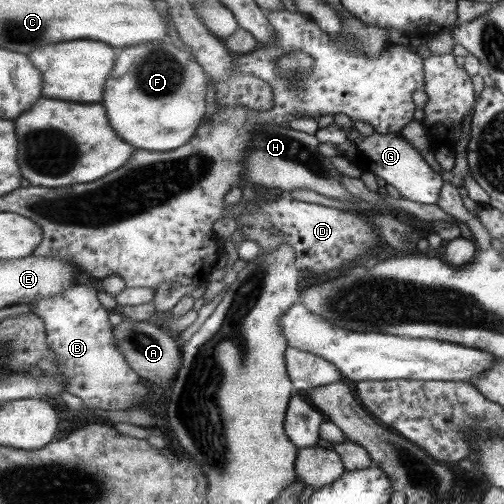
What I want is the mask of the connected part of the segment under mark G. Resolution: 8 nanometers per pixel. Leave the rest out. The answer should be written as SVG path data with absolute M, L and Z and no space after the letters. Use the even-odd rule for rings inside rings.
M332 123L315 132L317 138L326 144L332 144L340 155L350 160L354 166L358 166L363 172L374 172L375 176L383 178L387 184L391 184L398 190L402 198L408 198L412 202L420 204L436 204L438 194L441 194L442 177L436 174L428 162L406 142L398 133L380 134L376 131L370 136L363 136L356 129L346 131L338 124Z

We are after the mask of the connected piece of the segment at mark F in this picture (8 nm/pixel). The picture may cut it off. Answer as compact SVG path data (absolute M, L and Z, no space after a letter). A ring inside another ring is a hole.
M152 41L122 48L114 74L106 82L106 98L100 102L110 114L110 126L136 149L168 152L185 145L202 125L206 112L206 76L195 58L174 62L173 43Z

